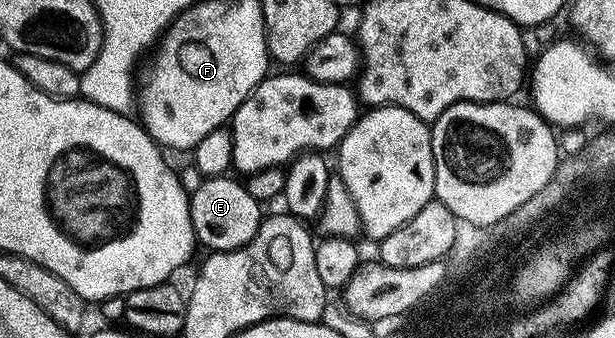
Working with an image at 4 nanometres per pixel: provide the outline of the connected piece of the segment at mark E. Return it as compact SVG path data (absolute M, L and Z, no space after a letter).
M230 176L206 178L190 194L191 218L198 244L211 253L232 253L251 245L265 220L264 206L247 190L246 184L230 181Z

